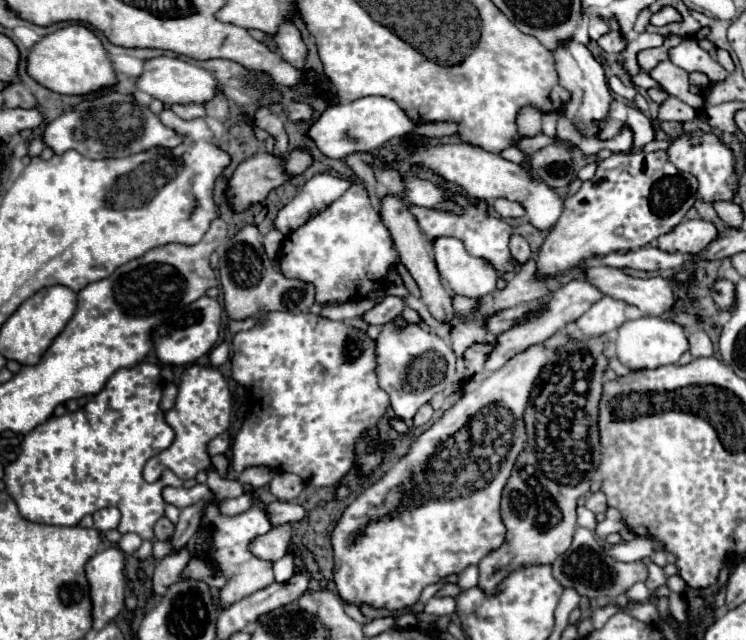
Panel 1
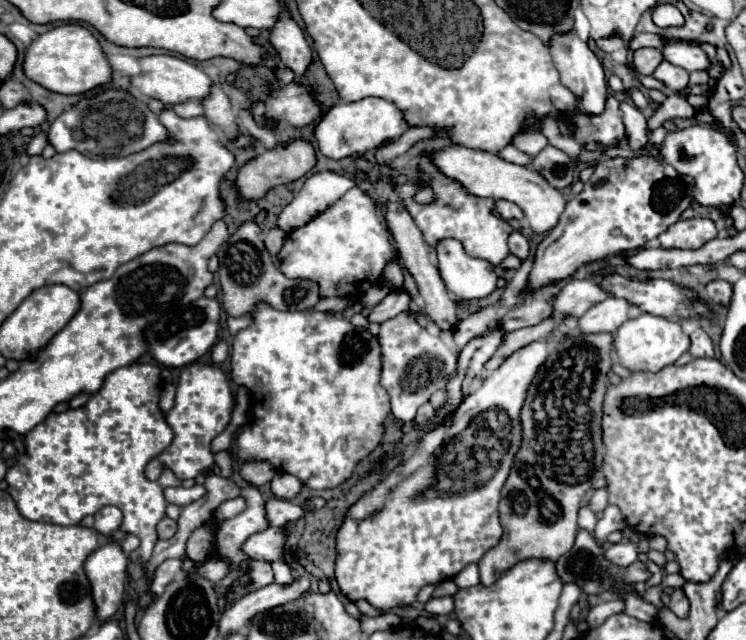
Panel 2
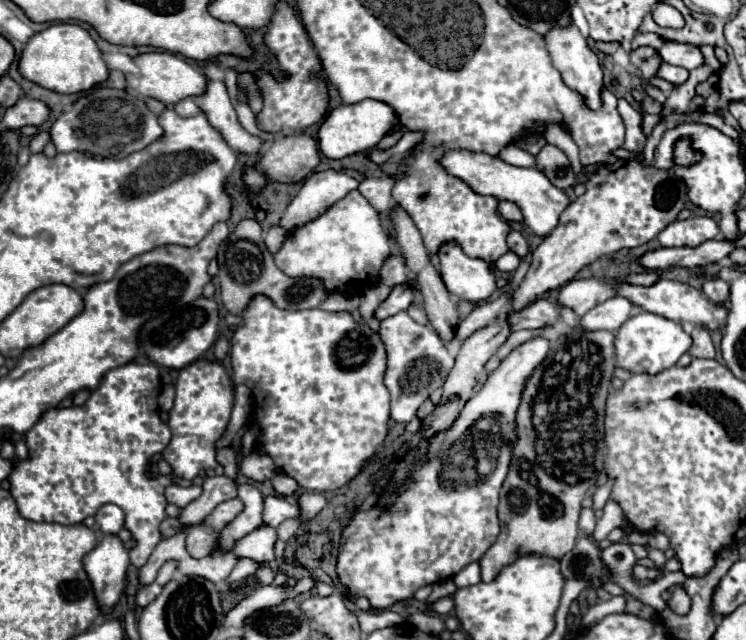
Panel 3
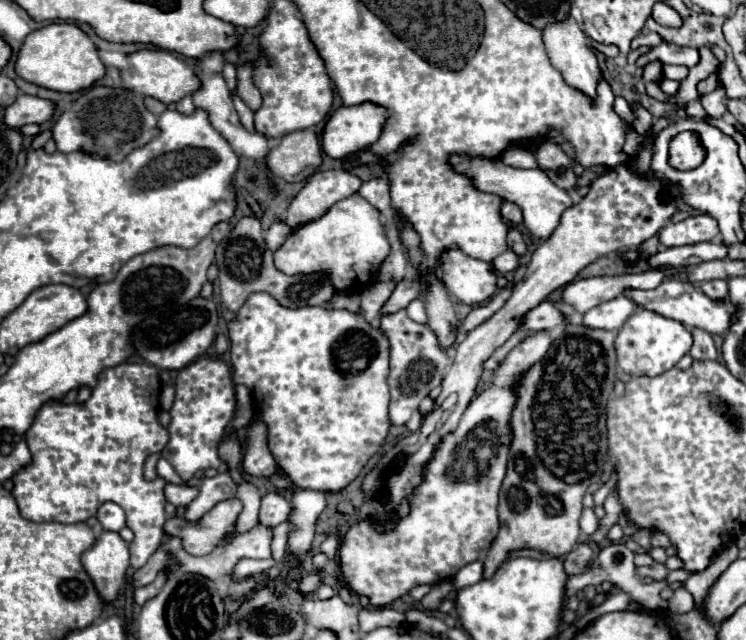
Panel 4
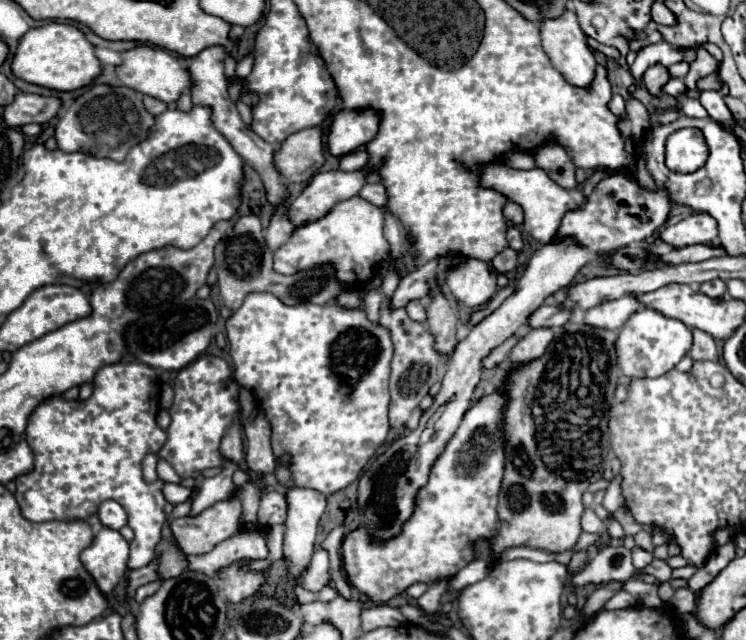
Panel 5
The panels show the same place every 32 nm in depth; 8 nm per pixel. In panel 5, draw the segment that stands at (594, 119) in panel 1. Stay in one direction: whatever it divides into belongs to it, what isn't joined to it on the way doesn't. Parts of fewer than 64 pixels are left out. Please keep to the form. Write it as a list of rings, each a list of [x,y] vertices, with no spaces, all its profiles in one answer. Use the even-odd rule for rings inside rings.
[[[564,10],[556,20],[542,20],[540,22],[540,38],[542,38],[542,48],[548,54],[552,66],[574,86],[590,86],[594,78],[594,66],[596,60],[586,44],[586,34],[580,30],[578,18],[572,10]]]

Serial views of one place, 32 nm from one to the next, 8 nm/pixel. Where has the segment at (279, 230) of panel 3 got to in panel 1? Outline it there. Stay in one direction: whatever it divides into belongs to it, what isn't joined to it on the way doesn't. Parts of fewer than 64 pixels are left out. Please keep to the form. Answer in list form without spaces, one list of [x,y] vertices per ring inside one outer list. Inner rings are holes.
[[[270,230],[266,236],[264,236],[264,248],[266,248],[266,254],[276,260],[278,254],[280,254],[280,248],[282,248],[282,242],[284,242],[284,234],[278,232],[278,230]]]

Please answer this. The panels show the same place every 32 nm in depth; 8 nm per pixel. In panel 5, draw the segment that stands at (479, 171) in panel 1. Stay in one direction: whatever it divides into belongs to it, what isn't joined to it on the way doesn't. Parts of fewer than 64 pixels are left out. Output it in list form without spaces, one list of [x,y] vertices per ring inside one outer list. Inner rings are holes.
[[[494,162],[494,164],[488,164],[482,168],[482,184],[502,192],[504,196],[508,196],[508,200],[512,200],[524,208],[524,228],[540,244],[554,242],[564,214],[578,208],[576,200],[572,200],[572,194],[566,188],[560,188],[554,180],[550,180],[548,174],[540,168],[514,170],[506,164]]]

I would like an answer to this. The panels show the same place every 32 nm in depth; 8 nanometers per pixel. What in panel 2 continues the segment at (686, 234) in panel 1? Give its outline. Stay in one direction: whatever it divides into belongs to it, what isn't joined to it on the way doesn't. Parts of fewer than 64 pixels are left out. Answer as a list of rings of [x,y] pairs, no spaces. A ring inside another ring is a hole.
[[[690,218],[678,220],[658,236],[662,248],[700,248],[708,240],[716,238],[720,232],[710,218]]]

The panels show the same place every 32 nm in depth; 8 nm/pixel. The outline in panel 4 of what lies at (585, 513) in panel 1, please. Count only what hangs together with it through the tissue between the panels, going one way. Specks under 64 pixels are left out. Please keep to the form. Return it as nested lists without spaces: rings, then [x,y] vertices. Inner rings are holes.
[[[584,508],[582,512],[582,518],[580,518],[580,528],[582,528],[582,534],[594,534],[600,526],[600,520],[596,518],[594,510],[592,508]]]

